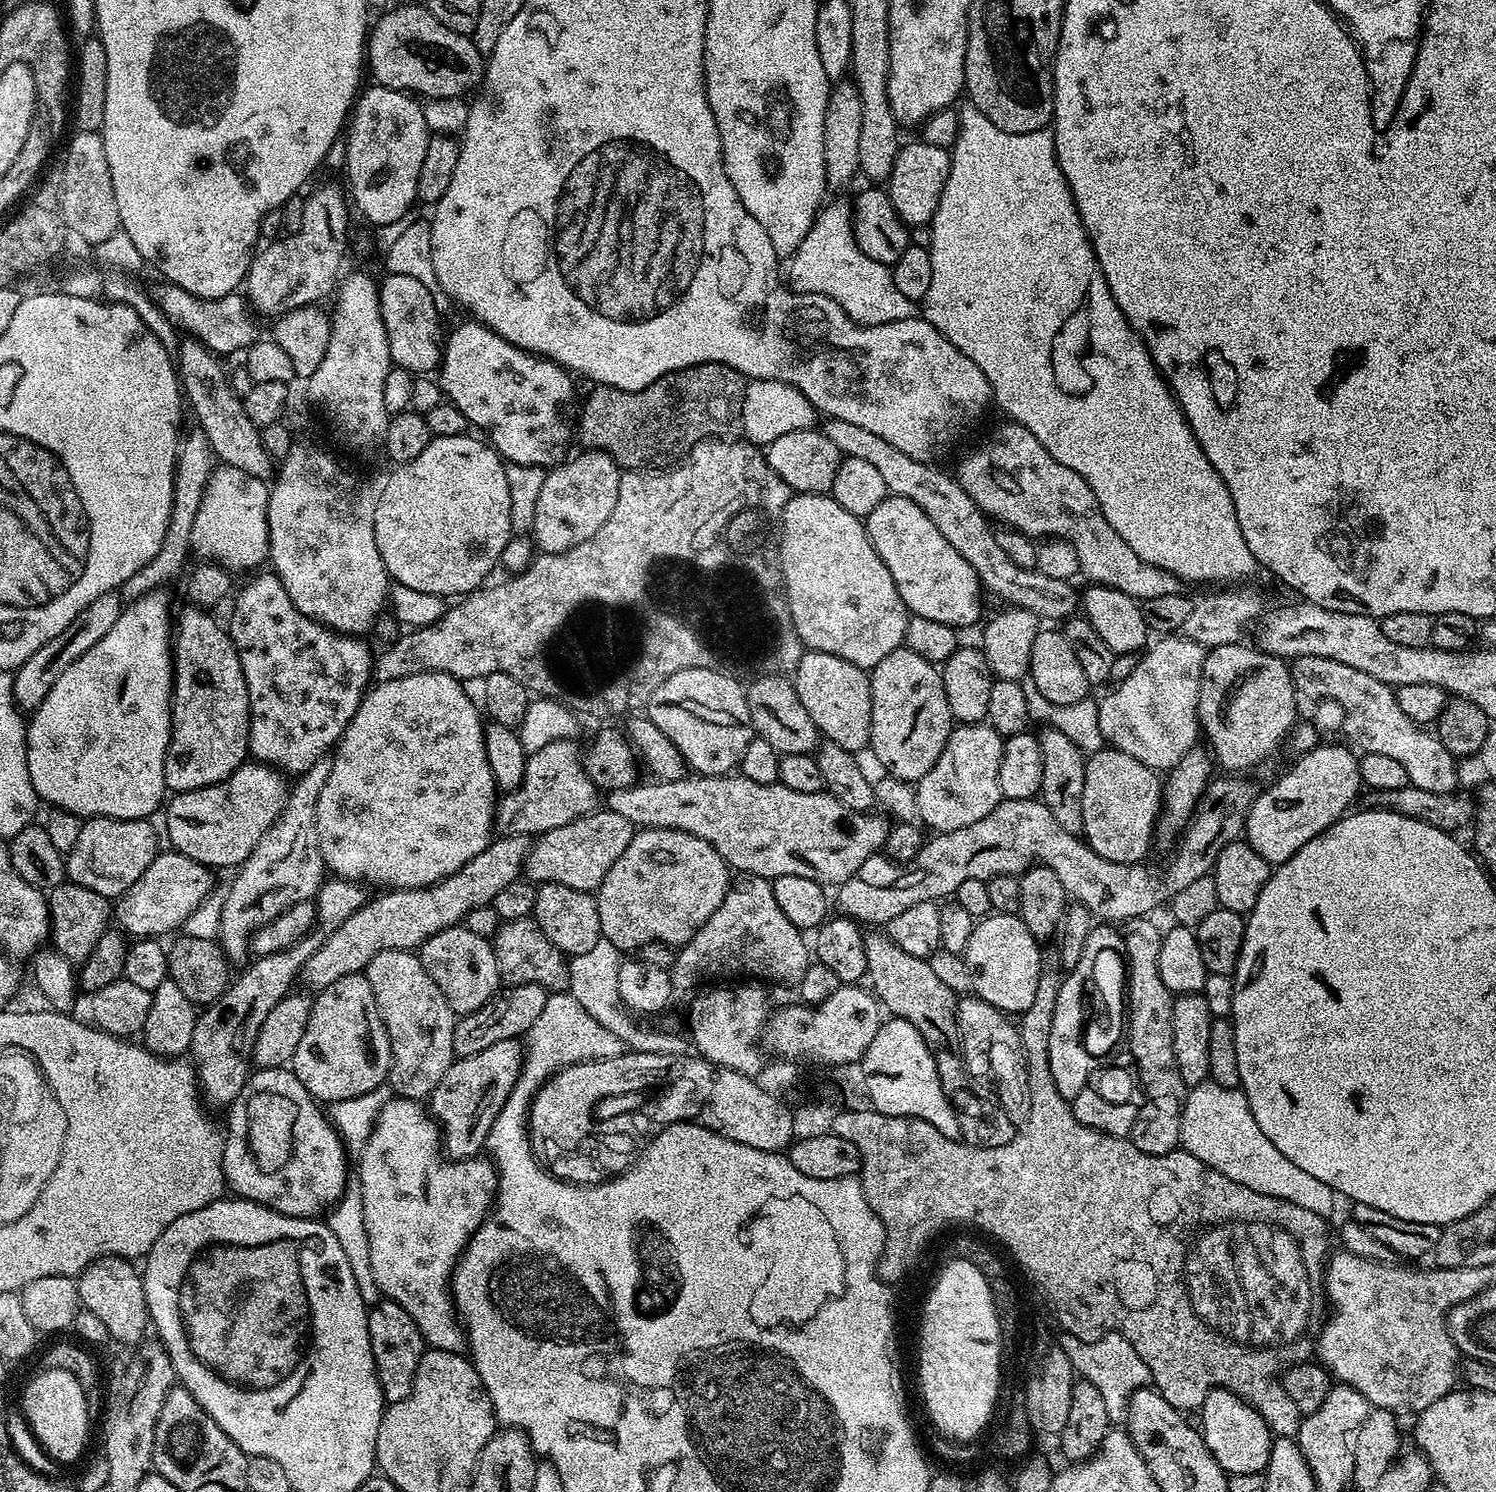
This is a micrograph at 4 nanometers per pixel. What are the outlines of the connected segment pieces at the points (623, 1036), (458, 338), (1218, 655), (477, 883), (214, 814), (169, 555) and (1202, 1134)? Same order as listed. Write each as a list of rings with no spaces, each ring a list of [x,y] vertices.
[[[600,937],[593,949],[586,950],[585,953],[569,959],[567,991],[600,1026],[606,1027],[610,1034],[614,1034],[622,1041],[629,1051],[654,1053],[657,1056],[687,1055],[690,1046],[685,1039],[683,1042],[674,1034],[654,1028],[646,1023],[649,1022],[646,1020],[642,1020],[642,1023],[638,1024],[626,1006],[622,1005],[618,992],[618,972],[621,961],[622,952],[610,940]]]
[[[475,318],[467,319],[462,321],[461,324],[454,325],[452,333],[449,336],[447,333],[446,339],[443,341],[440,367],[438,369],[438,383],[441,393],[447,397],[451,404],[458,406],[458,410],[462,410],[462,414],[466,414],[468,423],[473,429],[481,428],[485,432],[483,435],[486,437],[487,443],[491,444],[508,464],[521,464],[522,466],[543,468],[545,470],[551,470],[557,464],[563,464],[569,455],[568,443],[574,440],[573,425],[572,428],[568,425],[568,411],[572,408],[572,400],[574,401],[574,380],[568,369],[560,364],[555,364],[553,360],[545,360],[542,356],[533,356],[531,352],[525,352],[524,349],[506,342],[506,338],[502,338],[494,330],[490,330]]]
[[[1241,642],[1207,649],[1202,666],[1200,701],[1198,702],[1200,731],[1203,739],[1208,739],[1207,747],[1215,763],[1219,767],[1221,764],[1224,767],[1221,769],[1228,774],[1248,774],[1251,768],[1258,767],[1271,752],[1276,752],[1279,748],[1283,749],[1288,733],[1298,722],[1298,716],[1296,716],[1298,693],[1296,683],[1292,681],[1291,667],[1281,657],[1261,652],[1256,646],[1247,648],[1246,644]]]
[[[500,834],[486,846],[486,850],[482,850],[482,854],[470,858],[466,866],[429,888],[384,890],[373,900],[372,897],[365,899],[364,905],[350,914],[334,934],[325,938],[320,950],[308,959],[306,966],[302,966],[299,983],[304,983],[305,989],[319,990],[338,982],[338,978],[346,978],[346,974],[363,972],[370,958],[374,958],[374,954],[382,954],[382,950],[416,950],[426,942],[426,938],[457,927],[470,910],[492,905],[499,891],[510,886],[510,882],[521,879],[533,843],[533,837],[527,834]]]
[[[245,762],[222,782],[175,793],[163,809],[171,847],[213,870],[235,869],[262,841],[286,806],[290,784],[283,779],[287,780],[267,764]]]
[[[192,425],[189,434],[185,435],[177,453],[174,502],[172,503],[170,526],[158,553],[141,570],[132,574],[120,589],[121,597],[128,602],[137,600],[148,592],[164,586],[164,583],[176,577],[182,570],[187,556],[190,556],[194,517],[201,506],[202,494],[205,493],[212,472],[216,467],[216,457],[209,444],[206,434],[200,425]]]
[[[1211,1078],[1203,1084],[1191,1085],[1180,1115],[1180,1148],[1218,1170],[1218,1174],[1242,1182],[1242,1186],[1250,1186],[1250,1190],[1258,1190],[1258,1194],[1289,1200],[1294,1206],[1302,1206],[1302,1210],[1311,1210],[1325,1218],[1331,1217],[1336,1208],[1337,1193],[1326,1186],[1326,1182],[1294,1166],[1294,1162],[1290,1162],[1290,1158],[1286,1158],[1266,1134],[1262,1134],[1258,1122],[1254,1122],[1250,1102],[1240,1088],[1218,1086]]]

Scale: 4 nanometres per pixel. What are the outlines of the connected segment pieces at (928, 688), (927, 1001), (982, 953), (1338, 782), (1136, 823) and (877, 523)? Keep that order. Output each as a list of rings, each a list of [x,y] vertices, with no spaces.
[[[903,646],[896,648],[882,662],[878,662],[876,668],[871,669],[872,682],[872,721],[870,722],[870,752],[876,755],[876,760],[885,768],[887,775],[893,780],[915,782],[938,762],[938,754],[948,741],[948,735],[952,732],[954,721],[952,711],[946,702],[946,690],[944,689],[944,677],[941,669],[932,664],[926,658],[914,654]]]
[[[881,931],[865,933],[868,980],[873,995],[895,1019],[910,1022],[931,1050],[938,1066],[940,1080],[956,1076],[961,1080],[965,1075],[963,1059],[959,1056],[960,1031],[956,1022],[957,993],[943,984],[942,978],[930,969],[927,960],[907,954],[901,947]]]
[[[996,912],[977,919],[972,925],[970,942],[962,953],[968,973],[972,975],[972,992],[990,1002],[999,1012],[1022,1014],[1033,1002],[1034,990],[1038,990],[1041,941],[1026,930],[1026,922],[1011,912]]]
[[[1321,742],[1314,750],[1297,755],[1292,769],[1252,801],[1243,835],[1269,866],[1285,864],[1310,838],[1325,832],[1353,807],[1351,804],[1362,789],[1360,761],[1351,747],[1341,744]]]
[[[1105,746],[1100,752],[1089,755],[1084,762],[1085,786],[1082,787],[1083,839],[1088,847],[1110,862],[1139,864],[1148,852],[1148,839],[1154,836],[1154,825],[1162,808],[1162,780],[1153,769],[1142,766],[1138,758],[1130,758],[1122,750]]]
[[[890,494],[878,502],[878,506],[874,506],[874,510],[866,517],[866,527],[878,558],[886,562],[886,570],[890,570],[890,578],[894,578],[894,586],[898,586],[898,594],[911,615],[931,618],[933,622],[946,622],[946,626],[957,630],[970,627],[979,618],[982,587],[974,568],[946,542],[938,527],[918,505],[905,497]]]

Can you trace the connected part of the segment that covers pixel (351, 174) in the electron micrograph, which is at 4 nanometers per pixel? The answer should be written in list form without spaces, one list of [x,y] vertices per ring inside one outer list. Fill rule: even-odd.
[[[373,83],[371,87],[368,89],[365,87],[355,97],[350,119],[346,124],[348,142],[346,146],[346,173],[348,172],[349,184],[347,187],[350,189],[350,200],[355,211],[357,208],[370,223],[374,224],[373,226],[381,226],[396,222],[413,211],[412,204],[417,203],[418,170],[422,170],[422,158],[426,158],[426,146],[430,133],[419,99],[413,98],[407,92],[384,88],[381,84]]]

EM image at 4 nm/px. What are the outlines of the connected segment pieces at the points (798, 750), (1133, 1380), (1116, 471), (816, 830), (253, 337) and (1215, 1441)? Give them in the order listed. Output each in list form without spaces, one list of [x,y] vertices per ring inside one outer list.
[[[757,675],[752,681],[754,681],[753,684],[749,683],[746,691],[753,733],[765,739],[766,742],[770,742],[780,756],[806,756],[815,753],[822,737],[814,726],[810,714],[806,714],[806,706],[802,706],[802,698],[798,698],[795,683],[787,675]]]
[[[1110,1332],[1100,1340],[1079,1340],[1076,1336],[1065,1335],[1062,1347],[1083,1379],[1094,1382],[1094,1387],[1106,1398],[1109,1421],[1120,1422],[1125,1419],[1132,1396],[1150,1384],[1150,1373],[1146,1362],[1138,1358],[1138,1350],[1130,1346],[1128,1339],[1118,1332]]]
[[[971,102],[965,103],[965,108],[961,107],[959,114],[960,129],[956,135],[956,142],[950,149],[952,158],[950,162],[950,174],[946,178],[946,186],[942,186],[942,198],[938,202],[936,213],[934,213],[930,221],[932,244],[929,243],[927,245],[927,250],[930,254],[930,266],[934,269],[934,274],[930,277],[930,290],[926,290],[926,298],[922,302],[923,320],[930,322],[930,326],[934,326],[934,330],[938,330],[938,334],[945,336],[954,346],[958,346],[958,350],[962,350],[962,354],[966,354],[966,358],[970,358],[970,362],[974,362],[974,366],[978,366],[978,370],[982,370],[982,374],[986,374],[986,382],[990,382],[990,386],[992,387],[992,399],[995,407],[1000,407],[1008,415],[1005,417],[1009,421],[1026,426],[1030,430],[1030,434],[1034,434],[1034,438],[1038,438],[1038,442],[1042,442],[1042,446],[1046,446],[1046,450],[1052,457],[1058,462],[1062,462],[1062,466],[1070,466],[1070,470],[1074,470],[1074,474],[1082,474],[1082,478],[1086,478],[1086,486],[1090,486],[1090,490],[1094,490],[1094,498],[1098,498],[1098,506],[1102,510],[1102,514],[1106,514],[1106,522],[1110,522],[1110,526],[1114,526],[1114,530],[1118,530],[1118,534],[1126,542],[1126,546],[1130,546],[1130,550],[1134,550],[1134,554],[1138,554],[1138,558],[1142,558],[1142,562],[1150,562],[1150,566],[1158,566],[1185,582],[1201,580],[1202,583],[1208,584],[1211,580],[1247,581],[1244,580],[1247,576],[1252,576],[1255,572],[1258,572],[1258,565],[1254,554],[1250,554],[1250,550],[1246,546],[1246,538],[1242,538],[1242,526],[1238,526],[1238,514],[1234,510],[1234,502],[1230,498],[1230,490],[1226,490],[1226,482],[1222,482],[1218,470],[1214,470],[1210,458],[1206,458],[1206,454],[1202,450],[1202,446],[1198,442],[1194,430],[1189,426],[1187,418],[1184,417],[1184,412],[1181,410],[1180,404],[1176,401],[1175,396],[1173,396],[1172,389],[1168,387],[1168,381],[1156,369],[1156,364],[1152,360],[1152,355],[1148,352],[1148,347],[1144,345],[1144,340],[1134,331],[1130,326],[1130,322],[1122,314],[1122,310],[1118,306],[1114,294],[1110,294],[1110,286],[1102,274],[1102,266],[1094,254],[1092,244],[1088,241],[1088,231],[1084,229],[1084,223],[1076,209],[1076,203],[1072,197],[1070,186],[1066,182],[1066,178],[1056,161],[1056,147],[1054,146],[1051,127],[1034,130],[1030,134],[1010,134],[1009,132],[1003,132],[1002,130],[998,130],[998,126],[994,126],[994,122],[990,122],[990,118],[986,118],[986,114],[982,114],[982,110],[978,110]]]
[[[689,774],[681,780],[661,780],[643,784],[637,782],[630,788],[614,788],[607,793],[607,811],[622,814],[634,826],[640,828],[677,828],[695,836],[701,836],[727,862],[729,869],[737,873],[749,872],[773,881],[786,874],[798,874],[798,878],[810,878],[825,886],[846,883],[866,862],[877,855],[888,837],[889,821],[883,815],[855,812],[827,791],[814,794],[798,794],[782,783],[763,785],[741,774],[726,776],[701,776]]]
[[[160,282],[154,289],[154,299],[162,314],[166,316],[173,326],[181,333],[199,340],[220,358],[225,358],[231,352],[243,353],[254,341],[261,339],[262,332],[256,325],[257,317],[254,315],[247,299],[239,291],[226,294],[222,298],[202,298],[182,290],[182,286]]]
[[[1213,1388],[1206,1394],[1204,1403],[1198,1409],[1199,1427],[1206,1446],[1214,1454],[1214,1458],[1229,1474],[1263,1473],[1268,1466],[1270,1450],[1272,1449],[1273,1434],[1266,1426],[1266,1422],[1258,1414],[1256,1408],[1235,1396],[1225,1388]]]

